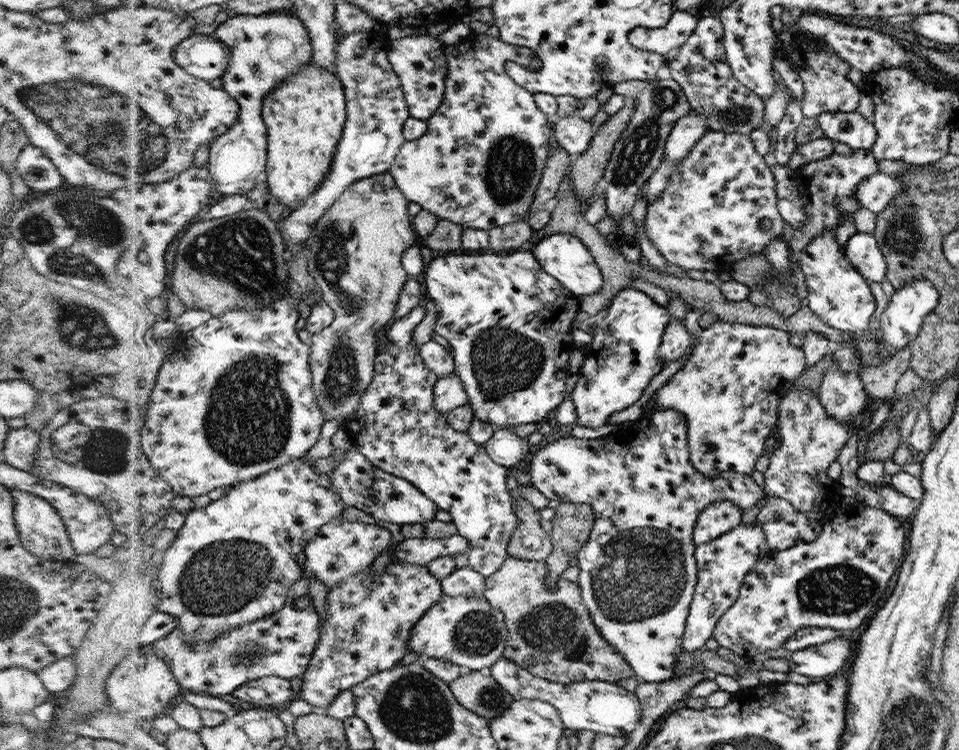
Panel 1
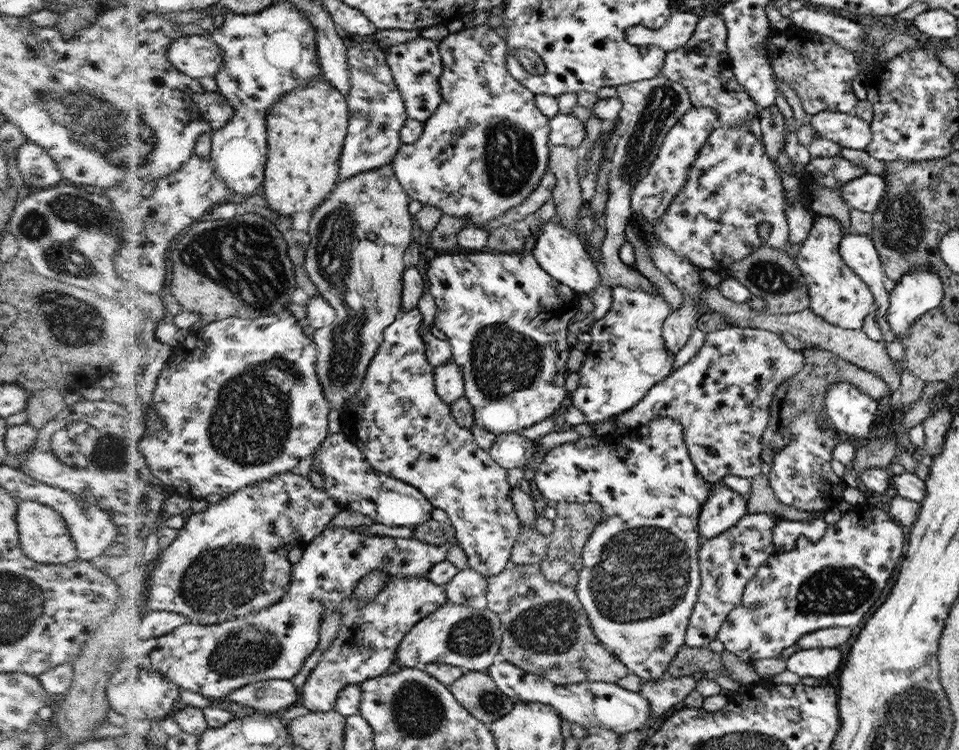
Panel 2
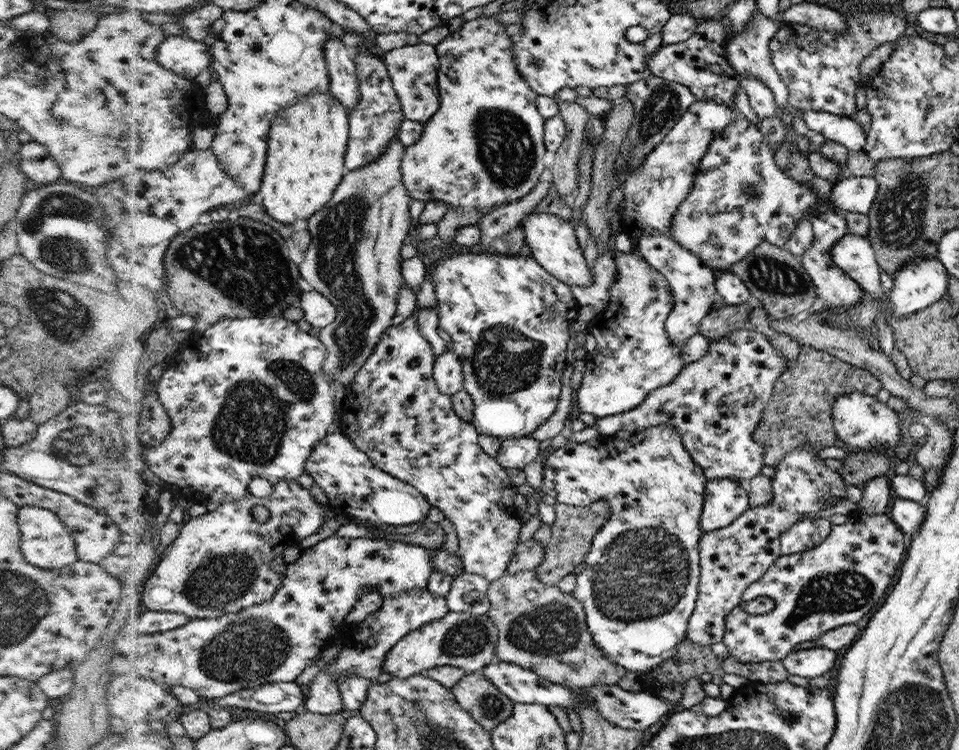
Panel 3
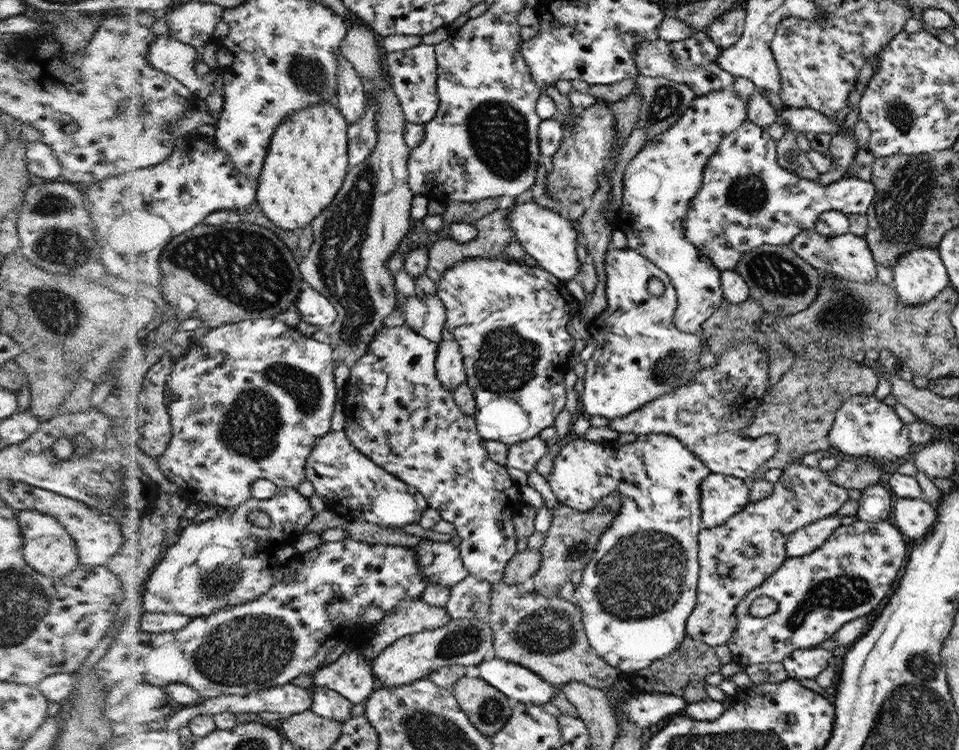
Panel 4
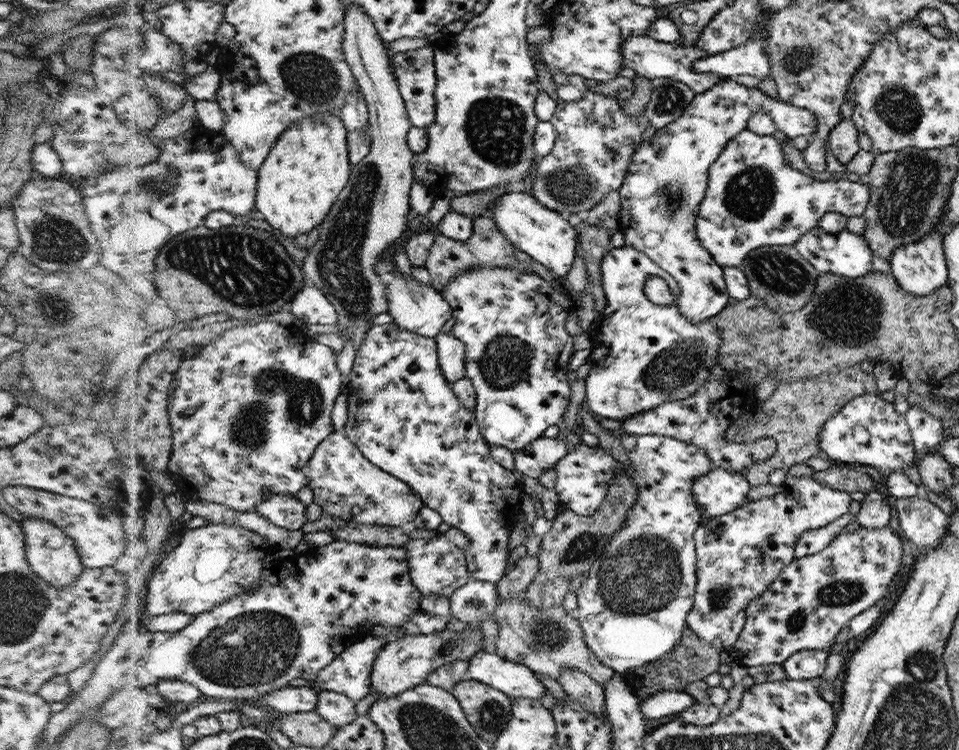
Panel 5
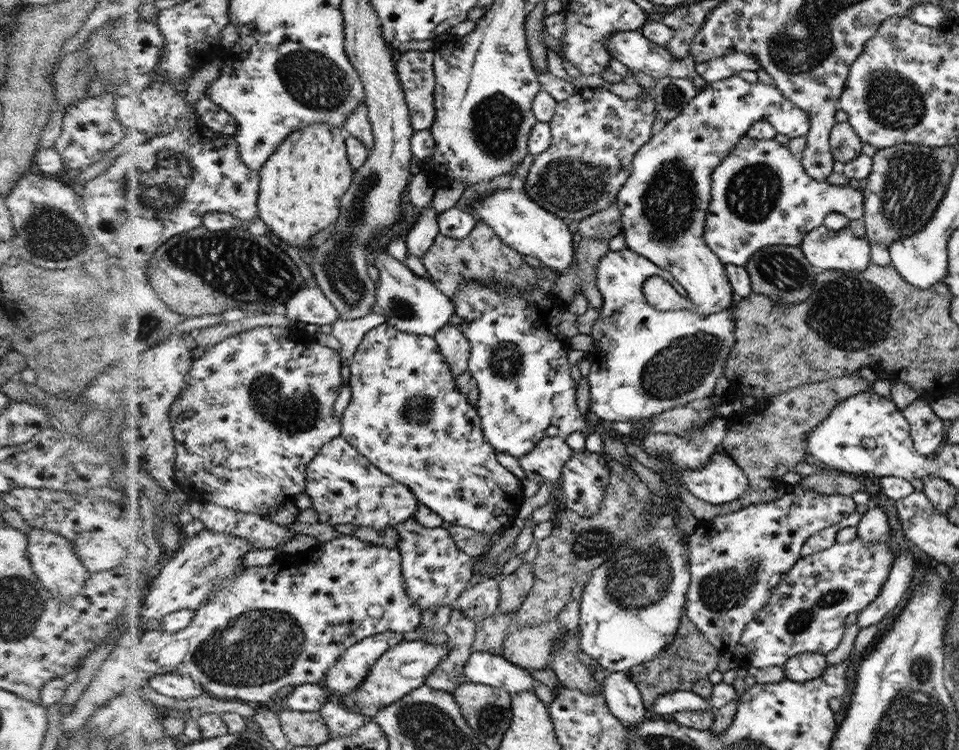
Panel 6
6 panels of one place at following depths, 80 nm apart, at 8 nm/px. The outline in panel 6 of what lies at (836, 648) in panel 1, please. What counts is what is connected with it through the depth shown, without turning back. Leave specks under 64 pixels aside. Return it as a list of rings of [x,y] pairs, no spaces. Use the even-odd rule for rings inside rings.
[[[805,652],[788,659],[783,664],[785,679],[807,682],[819,678],[828,667],[826,655],[816,652]]]

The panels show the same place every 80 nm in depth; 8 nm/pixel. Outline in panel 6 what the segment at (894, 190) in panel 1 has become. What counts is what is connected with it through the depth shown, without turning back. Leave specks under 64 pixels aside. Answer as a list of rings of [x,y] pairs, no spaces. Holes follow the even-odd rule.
[[[747,134],[743,139],[736,144],[731,154],[724,158],[723,162],[719,164],[720,168],[716,167],[713,170],[711,179],[711,193],[712,193],[712,212],[708,212],[708,232],[704,231],[703,236],[708,236],[708,246],[715,252],[725,265],[735,264],[736,266],[743,266],[745,262],[757,251],[765,246],[784,245],[784,246],[799,246],[803,242],[803,238],[813,229],[823,224],[824,219],[831,212],[843,213],[849,220],[858,220],[863,218],[866,210],[866,198],[862,191],[863,186],[858,184],[849,184],[847,186],[834,185],[828,182],[818,181],[814,177],[808,175],[804,170],[802,161],[799,161],[794,153],[785,145],[778,143],[775,139],[772,140],[756,140],[755,137],[750,137]]]

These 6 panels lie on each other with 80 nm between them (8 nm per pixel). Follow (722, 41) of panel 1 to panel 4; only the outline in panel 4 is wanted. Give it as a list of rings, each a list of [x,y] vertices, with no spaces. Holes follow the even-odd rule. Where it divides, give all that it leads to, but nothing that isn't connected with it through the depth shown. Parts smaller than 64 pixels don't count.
[[[706,30],[694,32],[690,38],[678,42],[668,42],[658,38],[655,41],[644,42],[638,49],[636,62],[640,74],[652,78],[664,77],[685,84],[695,92],[697,97],[723,90],[726,87],[730,88],[736,79],[732,73],[720,69],[717,60],[723,49],[715,43]]]

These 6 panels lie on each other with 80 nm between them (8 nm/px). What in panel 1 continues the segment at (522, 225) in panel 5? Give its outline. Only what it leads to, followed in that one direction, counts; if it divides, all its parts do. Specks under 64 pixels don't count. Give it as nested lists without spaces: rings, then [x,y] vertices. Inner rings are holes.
[[[566,233],[544,236],[536,244],[534,252],[542,267],[576,296],[598,294],[603,287],[603,274],[598,265],[594,264],[594,258],[590,256],[588,248],[579,238]]]

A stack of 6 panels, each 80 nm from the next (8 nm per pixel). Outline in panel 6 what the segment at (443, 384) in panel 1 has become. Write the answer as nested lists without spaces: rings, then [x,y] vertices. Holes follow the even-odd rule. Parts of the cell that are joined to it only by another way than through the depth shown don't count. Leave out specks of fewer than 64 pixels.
[[[446,324],[438,329],[435,340],[439,343],[439,351],[447,359],[452,374],[457,377],[467,370],[471,356],[471,343],[459,325]]]

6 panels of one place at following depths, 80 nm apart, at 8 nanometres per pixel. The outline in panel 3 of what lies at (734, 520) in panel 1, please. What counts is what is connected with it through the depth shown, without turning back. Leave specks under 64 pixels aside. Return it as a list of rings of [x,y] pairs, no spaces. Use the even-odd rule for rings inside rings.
[[[732,479],[707,482],[706,499],[700,511],[702,533],[727,527],[748,508],[748,492]]]

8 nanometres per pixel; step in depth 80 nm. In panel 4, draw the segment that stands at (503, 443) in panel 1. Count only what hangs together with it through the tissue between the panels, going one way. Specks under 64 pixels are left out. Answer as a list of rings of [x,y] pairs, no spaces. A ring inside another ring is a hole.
[[[535,437],[520,443],[510,445],[506,457],[506,467],[516,468],[529,474],[536,469],[536,465],[540,462],[542,456],[546,456],[548,452],[548,444]]]

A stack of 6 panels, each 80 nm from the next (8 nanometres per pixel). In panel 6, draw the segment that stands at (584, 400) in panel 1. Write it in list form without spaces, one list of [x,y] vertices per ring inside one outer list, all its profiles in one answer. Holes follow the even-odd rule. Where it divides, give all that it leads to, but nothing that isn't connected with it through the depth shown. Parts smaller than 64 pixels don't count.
[[[625,247],[616,252],[609,250],[597,264],[597,287],[602,295],[603,305],[590,332],[594,341],[587,351],[591,362],[588,375],[589,410],[610,424],[650,419],[666,410],[686,407],[692,401],[708,399],[714,394],[716,380],[725,374],[728,355],[735,346],[733,305],[726,311],[711,315],[693,313],[686,309],[666,312],[656,310],[643,293],[644,281],[651,276],[665,278],[683,297],[687,296],[687,290],[667,270],[634,249]]]

